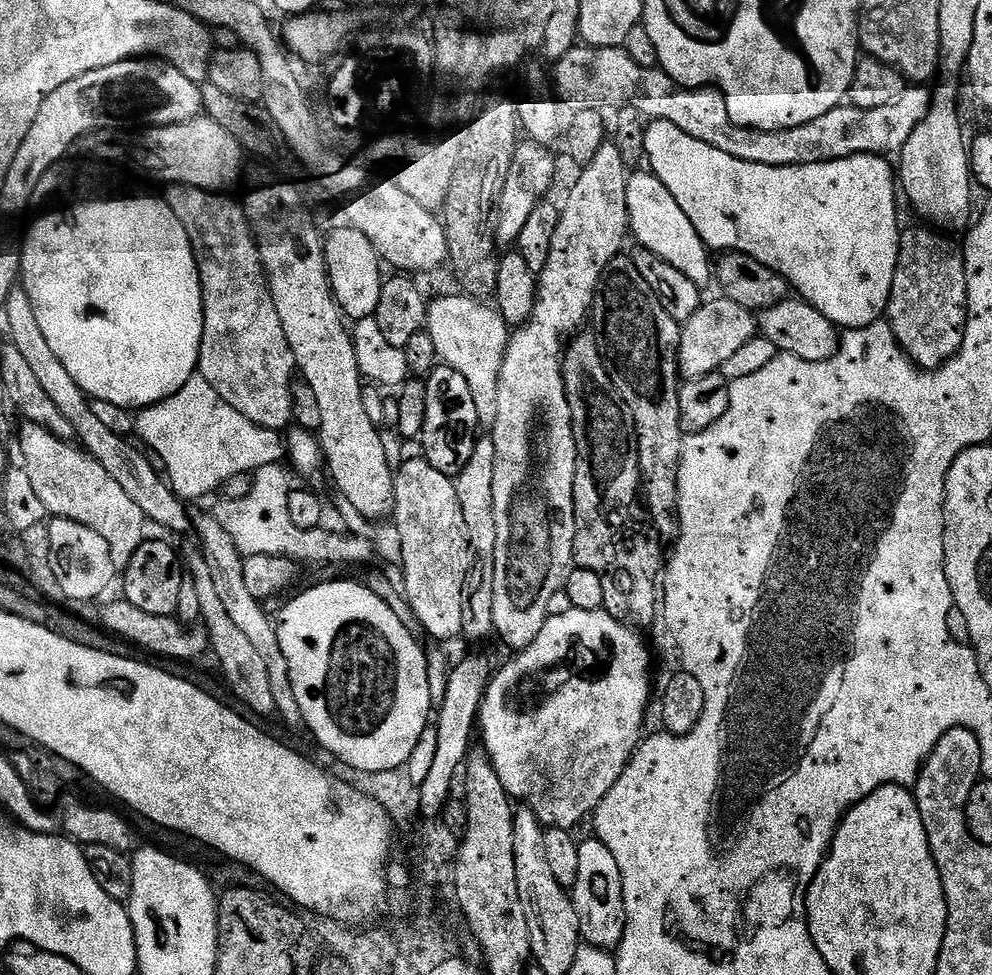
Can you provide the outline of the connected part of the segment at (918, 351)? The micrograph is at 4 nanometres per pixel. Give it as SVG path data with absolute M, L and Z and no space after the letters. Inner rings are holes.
M905 227L900 233L900 253L894 274L886 322L894 330L904 355L921 370L935 370L960 353L968 329L968 279L966 262L959 243L936 230Z

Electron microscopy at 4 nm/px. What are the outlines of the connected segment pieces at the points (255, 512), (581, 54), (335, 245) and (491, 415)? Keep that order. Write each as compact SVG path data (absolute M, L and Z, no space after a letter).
M279 463L267 464L253 473L250 494L246 498L236 500L221 499L212 509L212 515L226 530L240 554L253 556L282 556L303 564L332 564L334 566L348 564L364 564L375 559L375 548L366 539L349 534L334 534L319 527L314 530L298 530L291 521L289 512L289 484Z
M577 46L571 48L562 59L554 64L554 92L565 105L573 104L576 110L594 110L607 113L622 107L633 107L649 121L665 120L674 122L678 130L690 134L690 138L698 138L698 142L706 142L706 146L714 146L721 156L729 156L742 164L757 164L758 166L806 166L807 164L825 164L851 156L883 156L891 157L906 146L910 134L918 130L918 126L932 109L932 92L924 86L910 86L902 98L895 100L893 104L881 106L874 110L862 110L851 106L841 106L822 114L822 118L814 118L814 122L806 122L802 126L794 126L786 130L771 132L770 130L758 130L738 126L726 110L724 97L715 87L685 88L683 84L677 84L668 77L663 68L647 68L638 66L634 58L623 46L619 48L589 48Z
M343 226L337 232L327 233L324 240L324 257L328 263L328 280L332 284L332 293L336 296L336 301L340 303L340 310L349 321L357 322L368 317L375 317L376 307L379 304L379 296L382 294L385 281L380 278L380 268L382 261L374 246L370 246L370 238L366 234L359 232L357 228Z
M463 294L442 296L433 299L428 305L426 331L434 340L437 357L466 378L478 408L481 425L495 425L498 378L510 339L510 329L500 317L500 313L495 307L473 300L470 296Z

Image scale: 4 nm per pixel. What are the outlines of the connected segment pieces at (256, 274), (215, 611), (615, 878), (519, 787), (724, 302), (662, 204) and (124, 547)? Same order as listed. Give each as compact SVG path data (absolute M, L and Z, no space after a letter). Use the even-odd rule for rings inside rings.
M173 184L167 192L166 202L174 218L182 222L182 230L186 230L192 243L202 286L204 333L198 375L206 378L206 382L218 390L222 402L234 406L242 418L272 432L287 429L293 423L291 388L297 379L298 369L294 354L286 342L282 322L278 319L278 309L274 306L262 266L260 248L256 244L252 225L248 223L248 213L239 203L235 204L228 194L207 192L185 184Z
M196 554L188 560L187 575L194 582L194 590L198 590L198 603L202 606L202 614L200 620L208 629L208 637L210 639L210 648L220 659L220 668L224 671L224 680L228 683L228 688L249 708L252 712L257 712L260 716L272 716L276 711L274 706L274 693L270 690L270 678L266 674L266 662L262 662L262 654L258 654L258 649L255 648L250 641L246 639L246 634L242 634L242 630L238 630L238 626L234 626L230 614L226 614L226 606L222 606L219 595L214 587L214 577L210 575L210 566L204 560L203 555Z
M595 838L579 845L578 861L578 878L570 889L570 895L576 904L583 943L593 948L619 949L624 937L624 895L618 862L614 862L614 854L606 850L604 843Z
M572 608L568 614L558 617L549 617L542 626L542 630L530 647L517 651L516 656L500 673L498 671L491 677L491 683L481 702L478 724L484 727L483 751L492 761L494 770L502 782L502 786L512 797L513 801L519 802L528 808L539 818L541 824L549 828L574 829L575 824L580 824L584 819L591 817L596 807L610 794L610 790L616 787L622 770L628 764L628 759L635 753L642 739L644 728L644 715L648 712L648 699L652 696L652 672L648 667L652 664L652 656L644 645L644 640L639 631L628 627L620 620L615 620L606 611L578 610Z
M725 298L701 303L700 308L682 325L680 334L679 375L685 381L719 373L733 354L746 342L757 339L758 320L754 312Z
M640 170L629 175L626 186L626 206L628 207L628 227L631 235L636 236L635 243L642 248L648 248L658 258L670 262L674 270L686 274L690 282L707 286L714 280L714 264L708 261L710 249L702 242L698 230L682 214L682 206L674 202L674 194L662 186L662 182L657 176L653 176L651 171ZM644 171L644 172L642 172ZM636 173L637 176L636 176Z
M24 422L21 425L18 443L26 458L26 471L34 486L34 493L46 512L94 530L94 534L106 542L113 569L127 568L130 558L134 558L138 546L146 539L146 521L142 510L130 502L126 490L122 490L122 486L118 486L118 482L114 482L114 478L102 470L100 463L81 447L58 439L37 424Z

